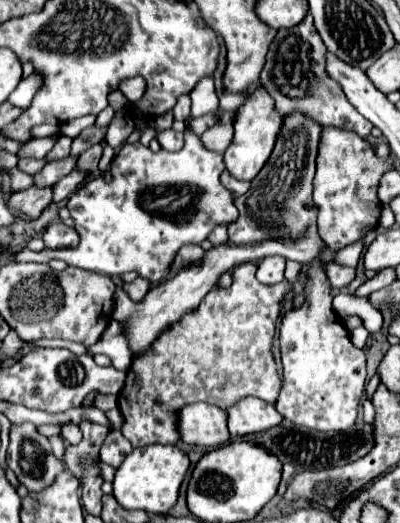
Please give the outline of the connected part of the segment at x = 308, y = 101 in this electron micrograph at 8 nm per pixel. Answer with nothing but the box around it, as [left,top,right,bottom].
[260,22,372,138]

